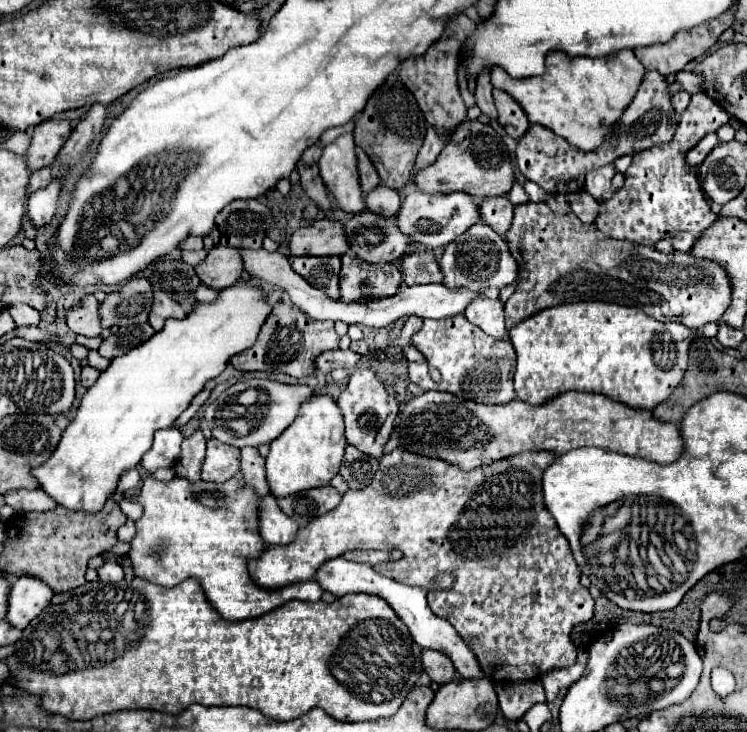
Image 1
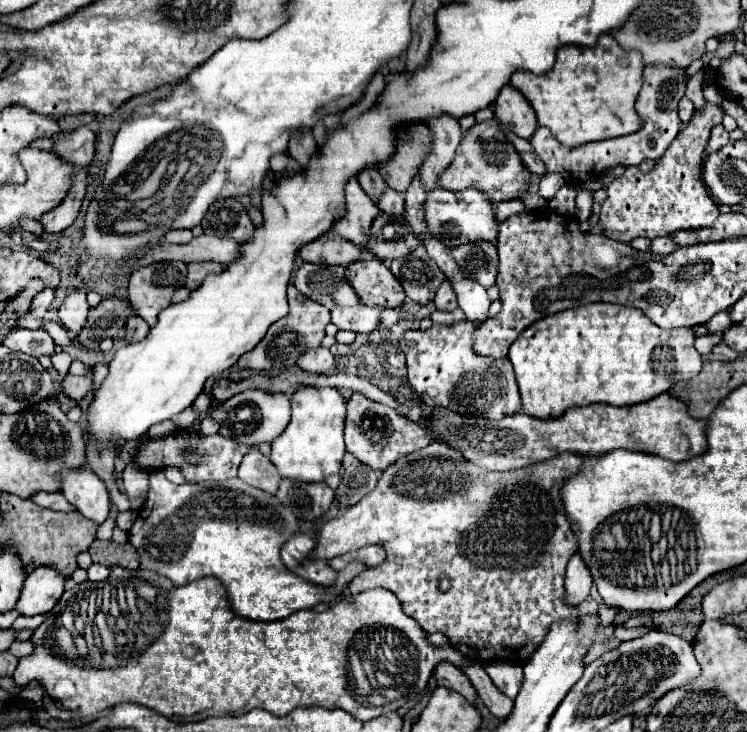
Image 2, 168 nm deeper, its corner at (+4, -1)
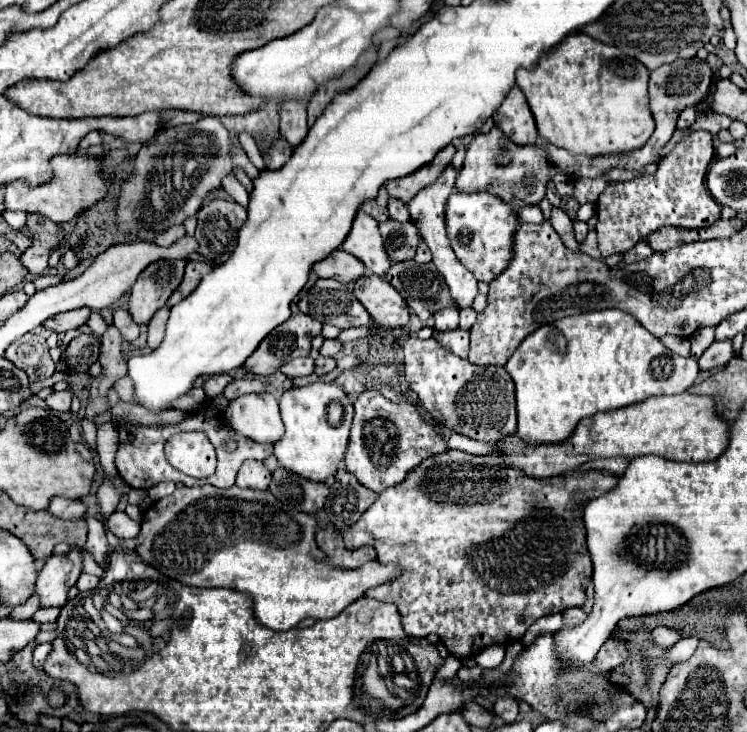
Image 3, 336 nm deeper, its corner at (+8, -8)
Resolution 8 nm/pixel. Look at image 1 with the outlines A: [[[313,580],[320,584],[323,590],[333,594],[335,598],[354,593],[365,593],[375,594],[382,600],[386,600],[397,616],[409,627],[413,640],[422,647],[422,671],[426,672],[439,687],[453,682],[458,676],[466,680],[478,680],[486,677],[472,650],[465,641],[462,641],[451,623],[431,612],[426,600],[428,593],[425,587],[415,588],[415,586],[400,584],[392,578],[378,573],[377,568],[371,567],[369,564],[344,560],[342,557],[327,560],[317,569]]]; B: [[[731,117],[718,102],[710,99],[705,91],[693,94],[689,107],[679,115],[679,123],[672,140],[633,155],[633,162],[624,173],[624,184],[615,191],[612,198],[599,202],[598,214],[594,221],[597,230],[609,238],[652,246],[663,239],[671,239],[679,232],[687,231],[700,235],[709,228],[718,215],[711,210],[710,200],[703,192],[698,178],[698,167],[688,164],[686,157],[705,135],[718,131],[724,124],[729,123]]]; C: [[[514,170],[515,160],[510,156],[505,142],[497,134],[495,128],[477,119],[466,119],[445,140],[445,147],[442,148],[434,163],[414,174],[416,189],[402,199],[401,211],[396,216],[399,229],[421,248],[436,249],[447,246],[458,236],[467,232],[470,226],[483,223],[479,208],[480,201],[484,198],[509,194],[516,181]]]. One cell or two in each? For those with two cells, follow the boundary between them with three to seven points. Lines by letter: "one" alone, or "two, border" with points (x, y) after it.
A: two, border (422, 649), (437, 649), (444, 653), (450, 660), (457, 676)
B: one
C: two, border (416, 189), (429, 193), (448, 193), (460, 190), (470, 194), (478, 202)

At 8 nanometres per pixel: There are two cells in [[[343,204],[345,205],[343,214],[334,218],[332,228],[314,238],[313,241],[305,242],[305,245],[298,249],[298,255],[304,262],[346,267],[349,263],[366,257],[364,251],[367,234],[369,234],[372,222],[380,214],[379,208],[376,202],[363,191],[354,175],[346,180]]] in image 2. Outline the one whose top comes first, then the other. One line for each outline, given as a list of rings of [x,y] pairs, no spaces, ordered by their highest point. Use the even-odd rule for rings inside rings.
[[[354,175],[346,180],[343,204],[343,214],[334,218],[332,228],[340,237],[352,241],[365,251],[370,226],[380,211],[376,202],[363,191]]]
[[[333,228],[313,241],[305,242],[298,249],[298,255],[304,262],[343,267],[366,257],[358,245],[340,237]]]

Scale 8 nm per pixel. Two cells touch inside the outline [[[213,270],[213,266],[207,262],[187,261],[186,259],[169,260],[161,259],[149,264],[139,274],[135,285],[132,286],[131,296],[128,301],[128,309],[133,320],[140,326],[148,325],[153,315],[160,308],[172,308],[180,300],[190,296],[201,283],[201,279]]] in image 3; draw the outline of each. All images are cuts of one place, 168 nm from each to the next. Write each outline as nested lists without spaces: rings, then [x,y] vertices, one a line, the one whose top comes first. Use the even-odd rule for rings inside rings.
[[[161,259],[149,264],[132,286],[128,309],[140,326],[148,325],[160,308],[166,307],[168,298],[183,280],[187,260]]]
[[[187,261],[183,280],[181,281],[181,284],[179,284],[179,287],[177,287],[177,290],[175,290],[175,293],[168,298],[166,308],[170,309],[175,306],[175,304],[179,303],[180,300],[190,296],[201,283],[203,276],[209,274],[211,270],[213,270],[213,266],[207,262]]]

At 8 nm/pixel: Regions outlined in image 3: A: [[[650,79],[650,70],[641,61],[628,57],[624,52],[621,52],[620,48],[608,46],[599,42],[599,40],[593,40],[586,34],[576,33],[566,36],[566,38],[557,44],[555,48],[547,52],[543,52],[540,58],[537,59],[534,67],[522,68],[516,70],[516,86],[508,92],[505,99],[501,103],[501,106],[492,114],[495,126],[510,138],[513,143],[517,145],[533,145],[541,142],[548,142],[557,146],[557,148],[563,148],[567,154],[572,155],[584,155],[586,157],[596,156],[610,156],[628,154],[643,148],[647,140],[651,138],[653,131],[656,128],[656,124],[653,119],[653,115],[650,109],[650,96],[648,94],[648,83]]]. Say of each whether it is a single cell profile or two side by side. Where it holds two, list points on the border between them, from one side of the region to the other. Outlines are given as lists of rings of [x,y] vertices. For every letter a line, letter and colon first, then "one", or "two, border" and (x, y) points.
A: two, border (516, 86), (522, 92), (530, 109), (539, 140)

